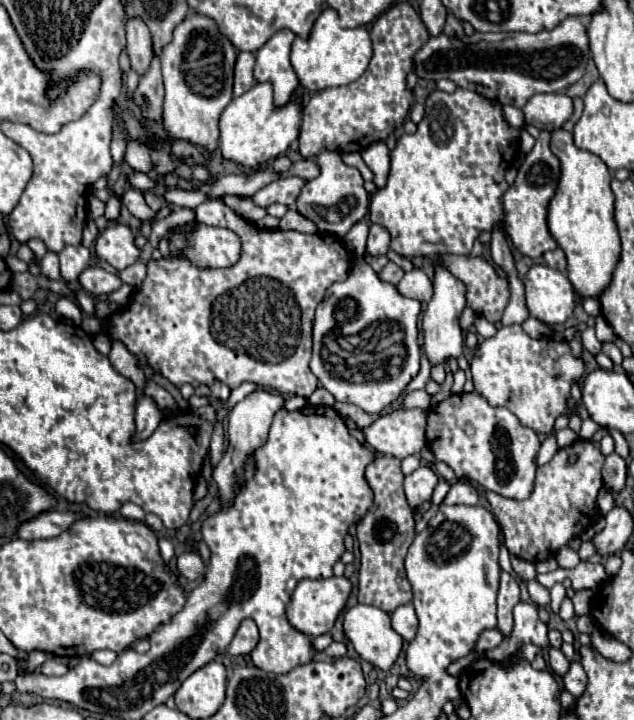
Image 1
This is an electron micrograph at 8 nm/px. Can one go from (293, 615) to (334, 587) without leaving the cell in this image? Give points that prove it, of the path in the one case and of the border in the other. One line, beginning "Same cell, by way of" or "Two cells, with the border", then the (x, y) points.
Same cell, by way of (296, 610), (310, 604)

